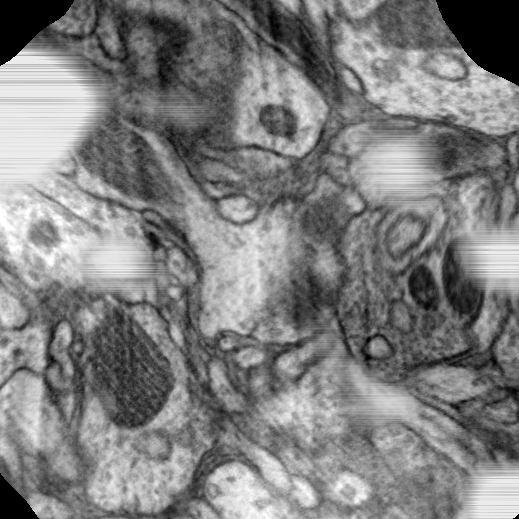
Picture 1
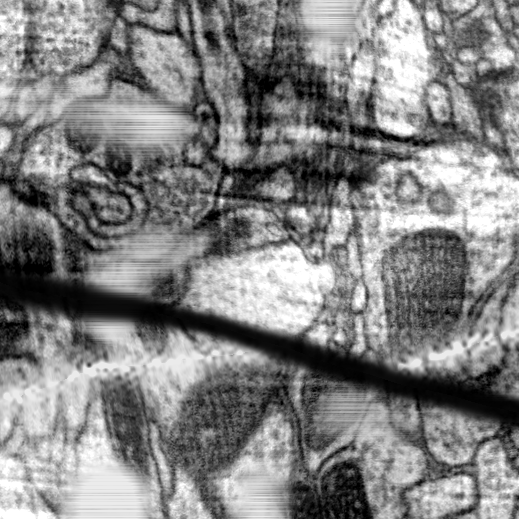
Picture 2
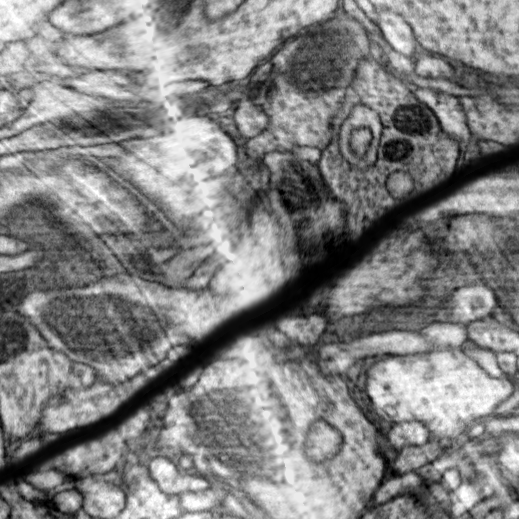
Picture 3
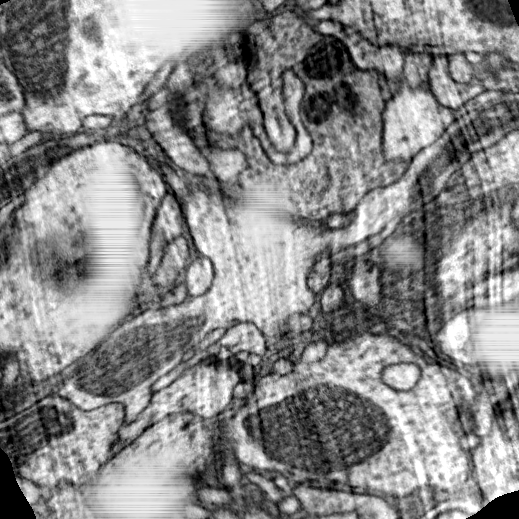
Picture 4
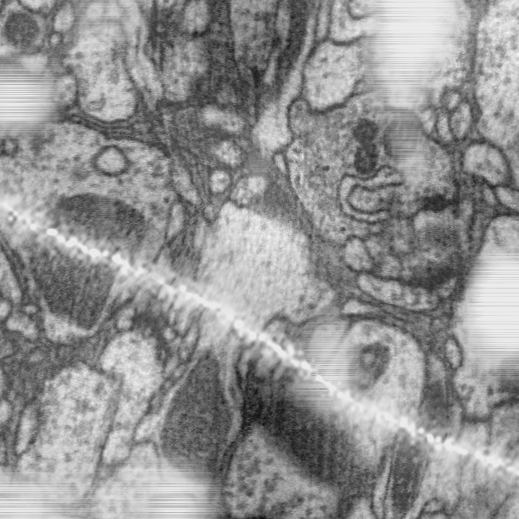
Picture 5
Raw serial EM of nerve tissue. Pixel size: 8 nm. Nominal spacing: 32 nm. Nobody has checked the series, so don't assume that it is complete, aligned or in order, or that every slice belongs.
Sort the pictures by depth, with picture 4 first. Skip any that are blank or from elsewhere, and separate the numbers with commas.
4, 5, 2, 1, 3

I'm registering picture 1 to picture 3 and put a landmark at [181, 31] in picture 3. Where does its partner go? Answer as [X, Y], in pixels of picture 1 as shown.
[400, 51]

